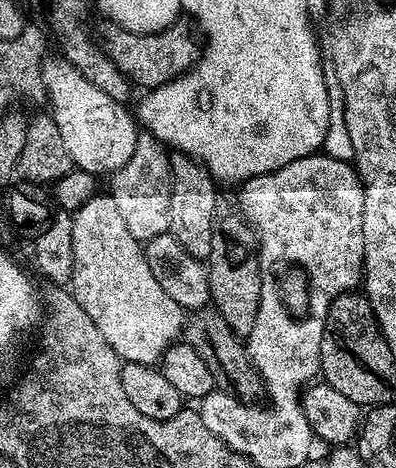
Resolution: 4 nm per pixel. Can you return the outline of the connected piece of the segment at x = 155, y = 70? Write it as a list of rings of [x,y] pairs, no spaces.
[[[102,18],[99,19],[99,21],[98,34],[96,32],[98,48],[119,68],[123,75],[130,81],[131,85],[138,87],[139,84],[142,90],[159,88],[161,84],[167,84],[168,81],[175,80],[176,77],[181,76],[191,64],[198,61],[200,55],[200,40],[196,35],[195,29],[191,27],[189,23],[186,23],[186,25],[182,24],[183,22],[175,22],[169,24],[162,32],[140,34],[139,32],[133,32],[127,28],[121,28],[121,26],[114,23],[113,20]]]

